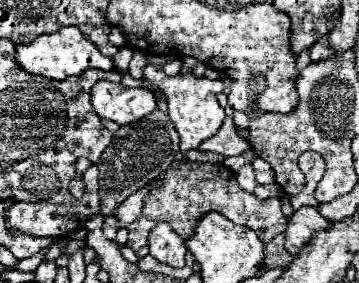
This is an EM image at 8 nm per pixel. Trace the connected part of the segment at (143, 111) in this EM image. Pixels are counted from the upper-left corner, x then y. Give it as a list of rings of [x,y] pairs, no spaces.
[[[96,82],[92,88],[92,106],[98,116],[122,124],[132,124],[148,116],[156,104],[148,88],[124,88],[122,84]]]

